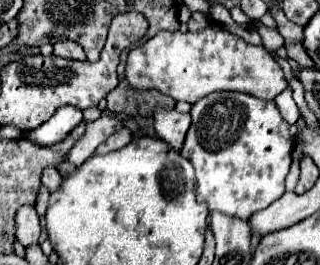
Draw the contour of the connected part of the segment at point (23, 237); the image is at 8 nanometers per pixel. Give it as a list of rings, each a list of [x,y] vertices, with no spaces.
[[[22,207],[18,211],[18,227],[16,227],[16,237],[24,247],[36,245],[40,239],[40,217],[34,207]]]

